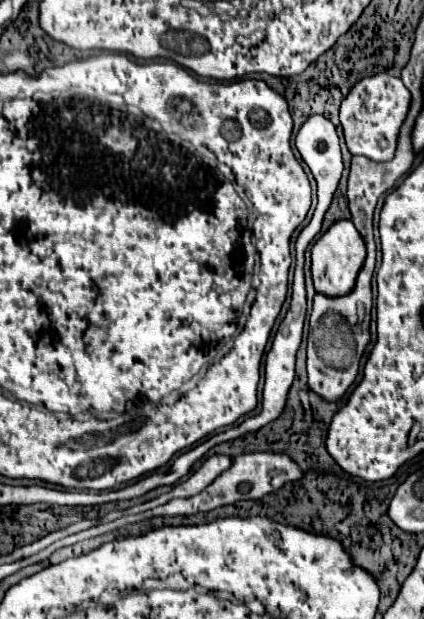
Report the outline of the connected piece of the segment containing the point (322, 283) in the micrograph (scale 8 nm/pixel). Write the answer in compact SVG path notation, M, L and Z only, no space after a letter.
M341 219L337 223L333 223L311 247L311 259L313 259L313 283L315 289L319 293L325 295L345 295L349 293L349 289L353 289L355 285L355 277L365 261L365 241L359 235L359 231L355 229L353 221L349 219Z

